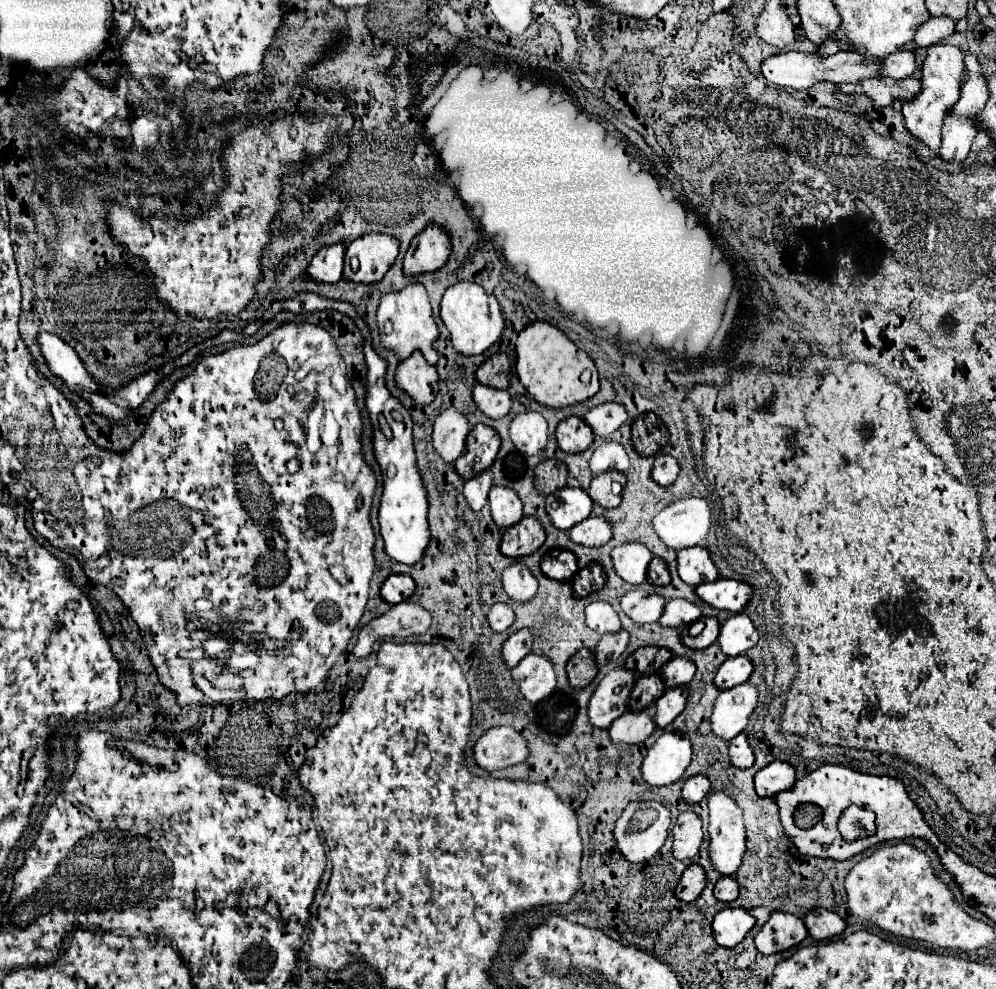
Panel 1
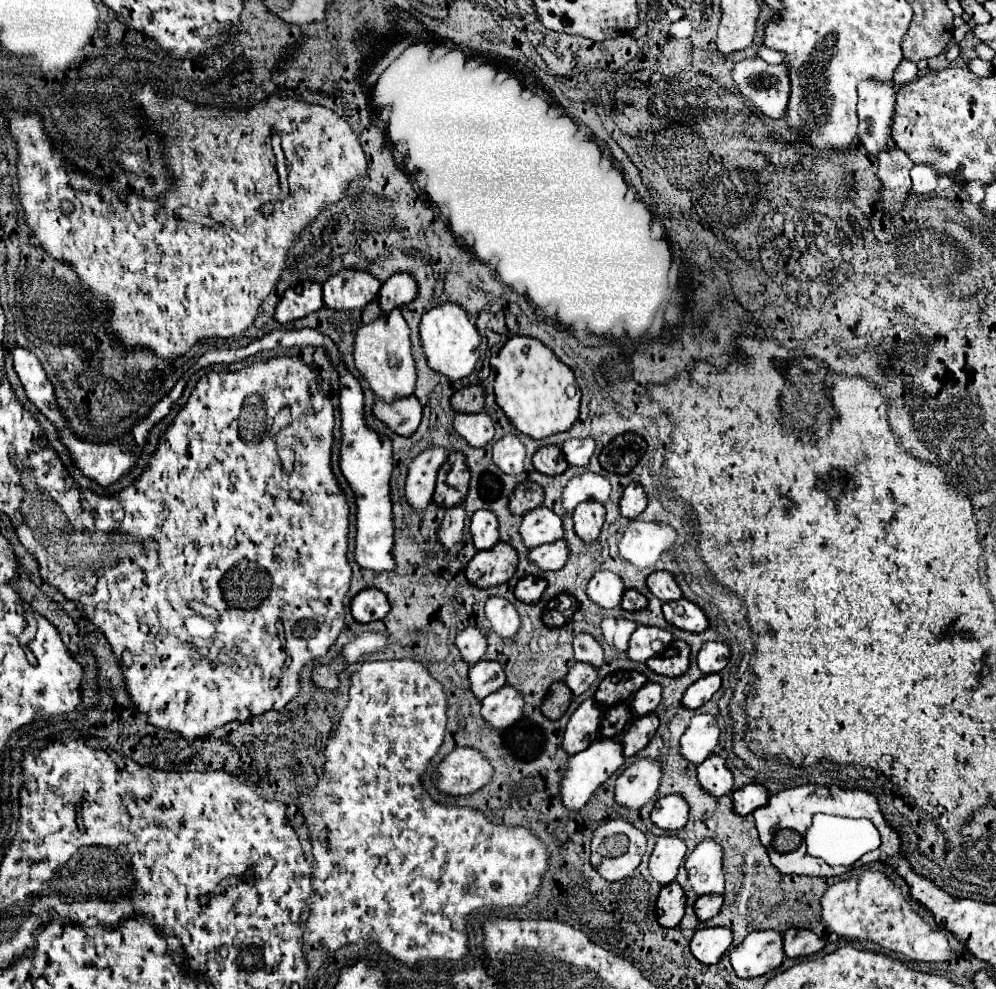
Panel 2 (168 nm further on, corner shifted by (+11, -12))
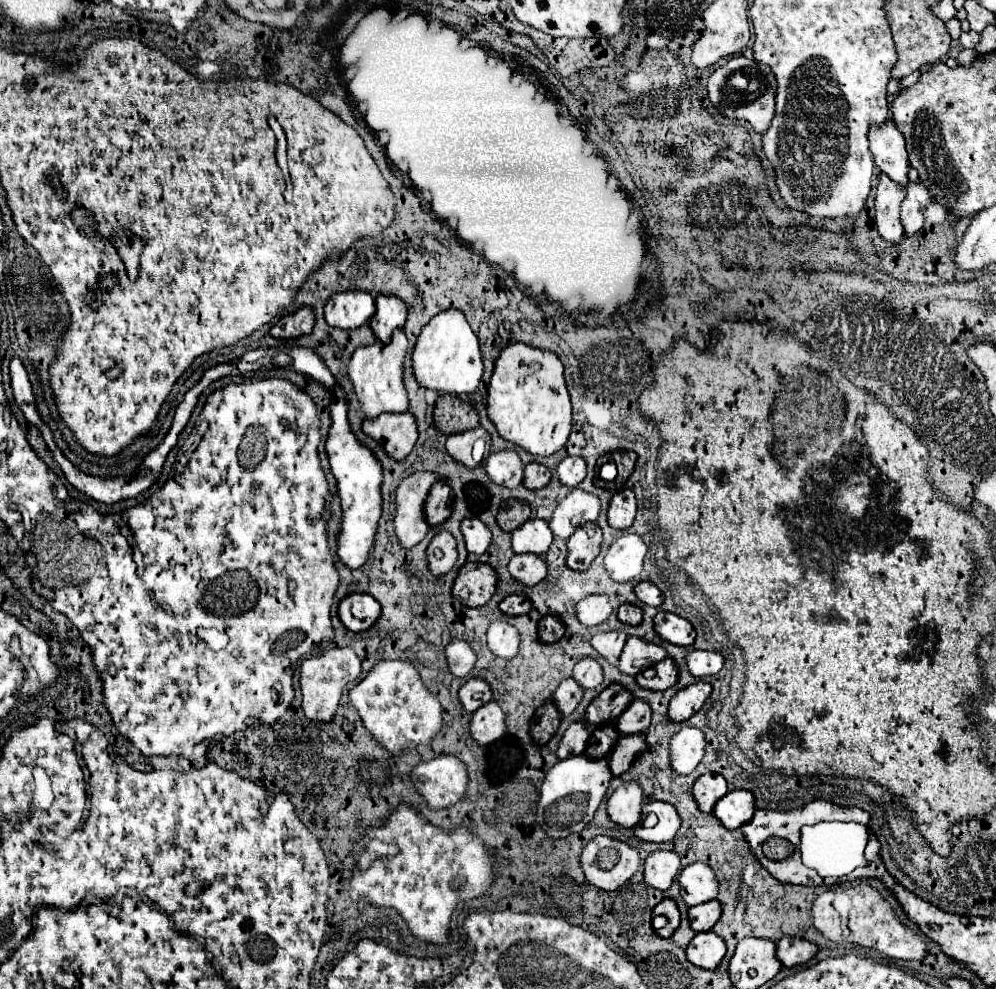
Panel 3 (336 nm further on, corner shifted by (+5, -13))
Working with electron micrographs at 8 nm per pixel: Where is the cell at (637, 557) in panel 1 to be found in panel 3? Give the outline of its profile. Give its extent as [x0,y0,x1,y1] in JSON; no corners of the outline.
[576,593,614,627]

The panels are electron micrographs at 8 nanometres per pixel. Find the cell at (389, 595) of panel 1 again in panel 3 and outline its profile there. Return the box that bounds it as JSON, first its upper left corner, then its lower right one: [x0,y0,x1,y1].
[338,593,382,633]

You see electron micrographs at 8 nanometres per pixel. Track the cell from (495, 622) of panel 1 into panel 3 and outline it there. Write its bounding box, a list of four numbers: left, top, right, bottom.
[446,639,476,677]

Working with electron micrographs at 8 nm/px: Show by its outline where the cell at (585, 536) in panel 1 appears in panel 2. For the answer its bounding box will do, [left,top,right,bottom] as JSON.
[528,540,568,570]

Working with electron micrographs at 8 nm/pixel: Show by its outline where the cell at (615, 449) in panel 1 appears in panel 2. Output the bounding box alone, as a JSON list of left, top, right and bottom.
[562,472,610,514]

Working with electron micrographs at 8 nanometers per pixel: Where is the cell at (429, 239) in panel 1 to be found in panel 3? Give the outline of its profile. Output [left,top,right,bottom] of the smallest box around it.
[370,293,408,341]

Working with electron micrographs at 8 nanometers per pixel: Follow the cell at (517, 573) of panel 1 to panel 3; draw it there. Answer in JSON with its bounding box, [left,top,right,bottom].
[488,617,520,659]

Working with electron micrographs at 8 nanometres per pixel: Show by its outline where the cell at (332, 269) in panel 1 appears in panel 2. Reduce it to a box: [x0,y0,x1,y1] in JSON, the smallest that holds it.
[274,282,322,324]

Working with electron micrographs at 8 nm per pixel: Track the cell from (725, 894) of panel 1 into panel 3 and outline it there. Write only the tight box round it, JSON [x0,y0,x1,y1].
[690,899,722,933]

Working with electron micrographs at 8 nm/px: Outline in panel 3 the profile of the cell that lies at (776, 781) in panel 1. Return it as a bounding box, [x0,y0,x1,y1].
[714,791,756,829]

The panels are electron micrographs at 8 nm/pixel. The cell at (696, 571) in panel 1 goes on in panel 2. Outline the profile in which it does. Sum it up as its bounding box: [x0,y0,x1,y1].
[646,570,682,602]

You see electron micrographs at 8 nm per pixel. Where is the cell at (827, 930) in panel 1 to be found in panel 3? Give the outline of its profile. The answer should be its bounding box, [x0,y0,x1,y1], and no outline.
[776,937,818,967]

